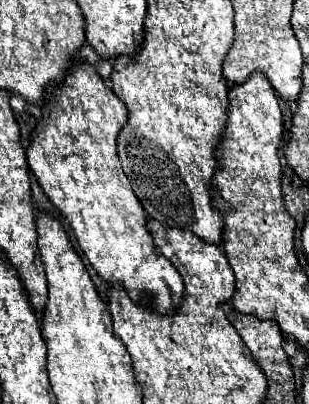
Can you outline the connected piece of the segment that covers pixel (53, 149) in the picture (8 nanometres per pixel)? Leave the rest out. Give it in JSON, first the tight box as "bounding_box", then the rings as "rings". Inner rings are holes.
{"bounding_box":[27,60,183,312],"rings":[[[73,60],[61,82],[45,86],[45,104],[41,110],[43,116],[37,120],[37,126],[31,134],[31,142],[27,146],[27,164],[37,176],[37,182],[43,192],[69,220],[83,254],[89,258],[89,262],[105,282],[123,284],[135,300],[143,294],[149,294],[153,298],[153,308],[157,308],[159,312],[175,310],[183,294],[181,276],[171,266],[171,262],[165,260],[165,256],[153,250],[153,238],[145,228],[147,216],[135,192],[131,190],[131,184],[123,174],[121,162],[115,154],[117,132],[125,126],[127,120],[125,104],[101,80],[95,66],[91,66],[89,62]]]}

